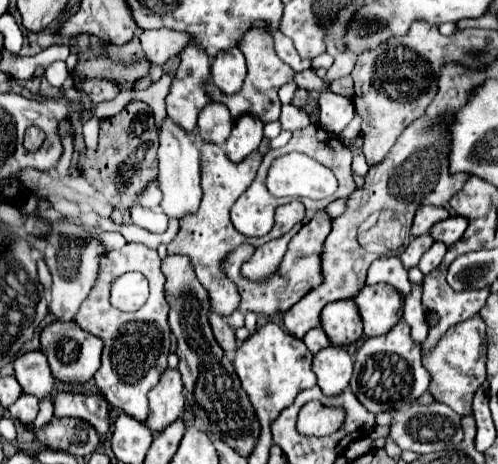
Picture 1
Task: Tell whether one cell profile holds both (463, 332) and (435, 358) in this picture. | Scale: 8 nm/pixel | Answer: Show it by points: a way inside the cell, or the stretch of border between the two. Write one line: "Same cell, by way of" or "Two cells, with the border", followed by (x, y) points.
Same cell, by way of (450, 342)

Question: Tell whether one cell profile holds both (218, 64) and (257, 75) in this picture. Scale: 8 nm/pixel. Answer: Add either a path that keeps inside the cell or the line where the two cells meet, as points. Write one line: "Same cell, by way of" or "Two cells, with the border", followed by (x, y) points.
Two cells, with the border (211, 82), (214, 82), (214, 85), (227, 96), (235, 95), (242, 89), (247, 75), (247, 63), (239, 46)

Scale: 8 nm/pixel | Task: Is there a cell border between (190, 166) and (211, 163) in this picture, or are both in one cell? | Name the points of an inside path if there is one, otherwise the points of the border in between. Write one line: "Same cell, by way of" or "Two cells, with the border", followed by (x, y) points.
Two cells, with the border (180, 221), (186, 215), (196, 213), (200, 208), (203, 197), (200, 145)

